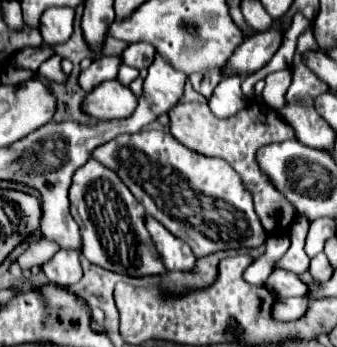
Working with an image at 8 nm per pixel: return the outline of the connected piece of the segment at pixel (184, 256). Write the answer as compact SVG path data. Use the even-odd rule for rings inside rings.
M146 218L146 228L148 228L152 240L156 242L156 248L168 270L194 272L196 256L184 240L172 236L158 220L152 220L152 218Z

